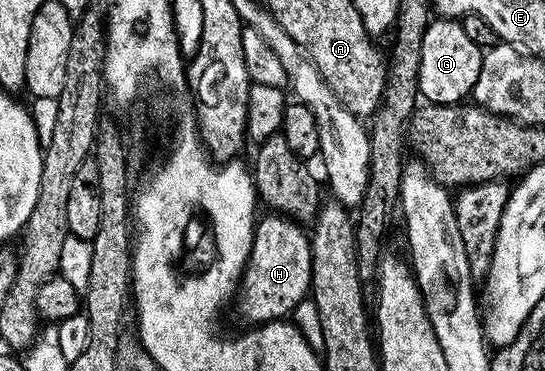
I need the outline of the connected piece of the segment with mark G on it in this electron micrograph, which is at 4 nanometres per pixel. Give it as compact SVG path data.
M434 19L424 31L424 47L420 47L420 71L418 72L418 92L423 102L431 105L457 105L465 102L473 94L476 79L480 79L482 54L484 50L464 32L461 20Z

